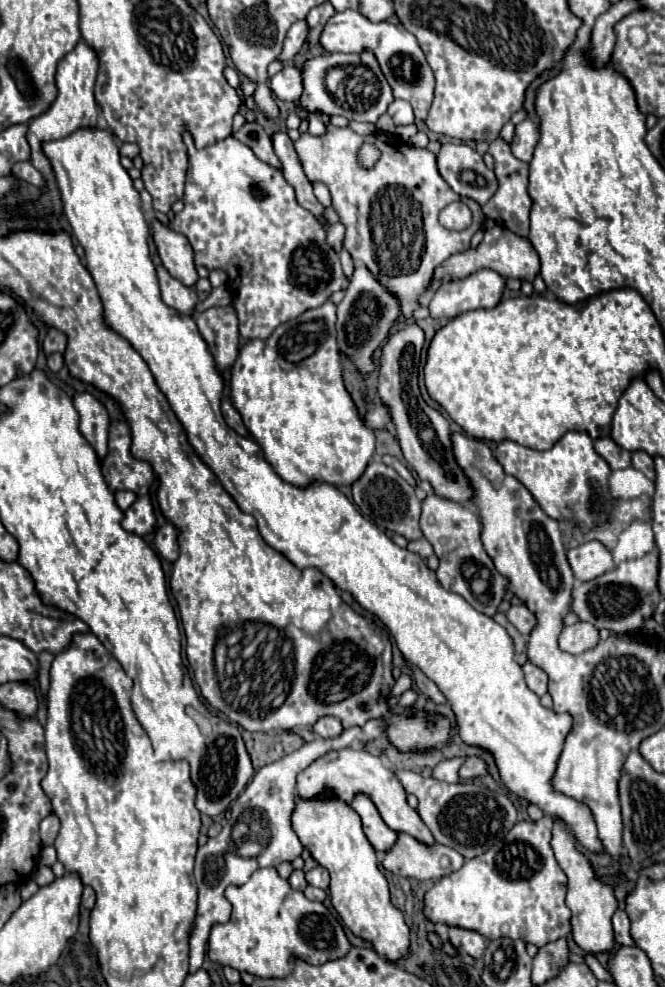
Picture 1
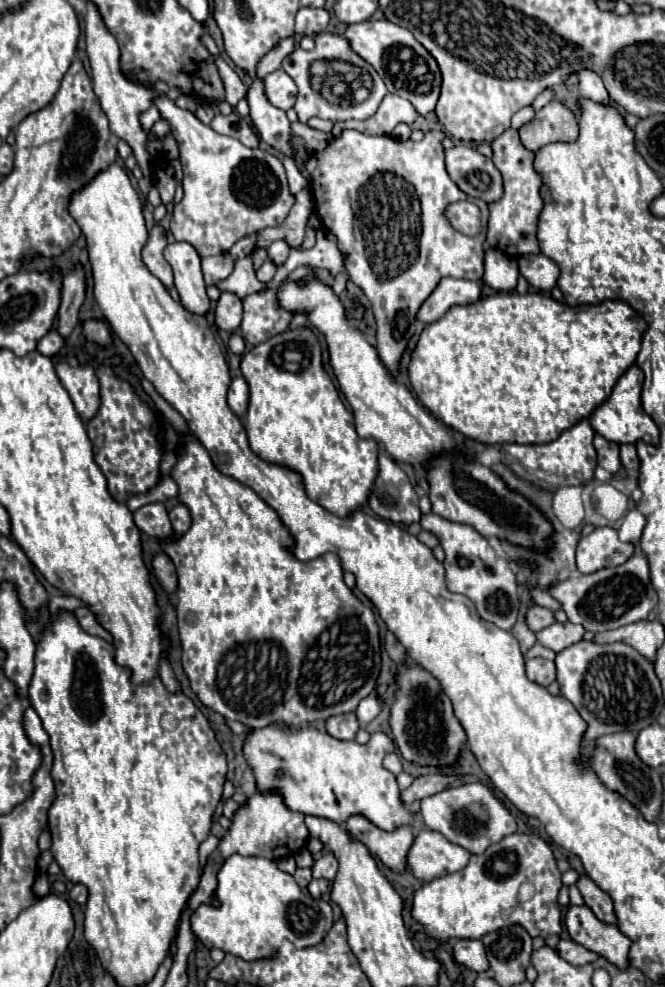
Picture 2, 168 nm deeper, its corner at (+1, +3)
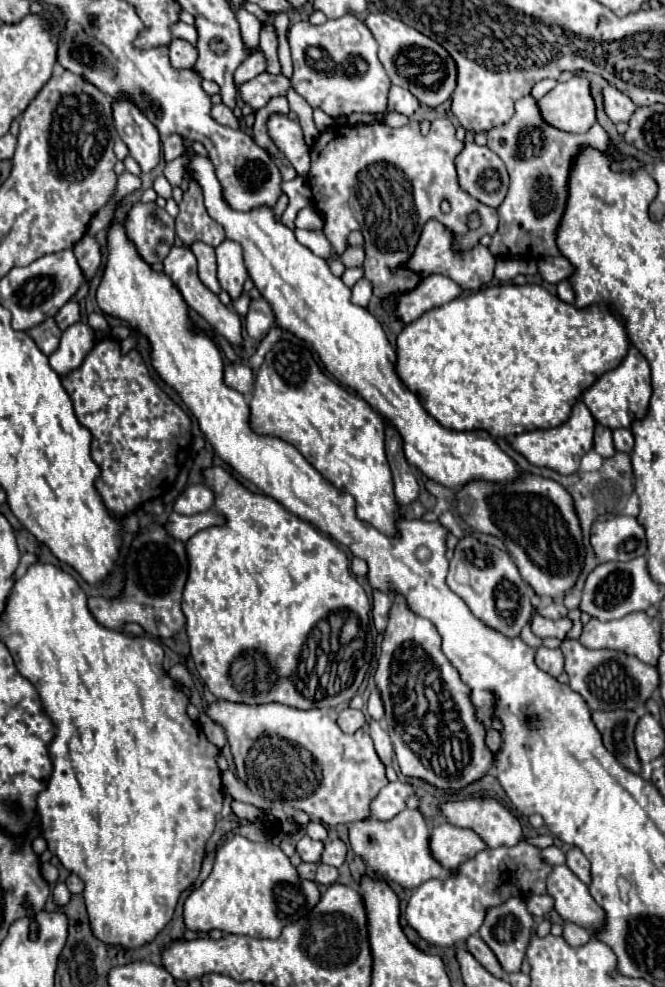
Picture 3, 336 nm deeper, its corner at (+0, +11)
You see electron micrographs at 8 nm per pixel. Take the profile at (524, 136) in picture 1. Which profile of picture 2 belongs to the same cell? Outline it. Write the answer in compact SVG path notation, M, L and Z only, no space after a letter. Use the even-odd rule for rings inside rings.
M551 101L519 129L519 137L529 151L537 151L553 141L573 141L577 137L577 119L559 101Z

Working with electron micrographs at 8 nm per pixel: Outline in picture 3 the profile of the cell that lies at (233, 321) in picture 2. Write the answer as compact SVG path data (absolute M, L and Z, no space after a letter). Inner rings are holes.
M226 239L214 251L218 257L218 281L222 289L228 291L232 299L240 297L242 285L248 279L241 245L236 241Z

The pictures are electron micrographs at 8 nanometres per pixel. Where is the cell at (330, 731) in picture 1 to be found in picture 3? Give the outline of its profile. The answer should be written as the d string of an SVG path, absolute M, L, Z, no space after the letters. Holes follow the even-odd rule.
M346 707L346 709L342 709L338 713L338 719L336 721L338 721L338 725L340 725L340 729L344 733L354 733L354 731L358 731L366 723L366 717L364 717L362 711Z

